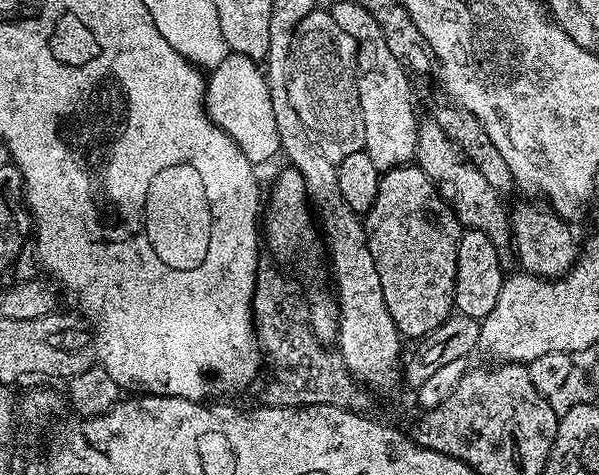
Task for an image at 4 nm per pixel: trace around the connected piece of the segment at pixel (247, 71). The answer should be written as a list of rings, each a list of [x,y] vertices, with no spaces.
[[[227,54],[220,65],[209,72],[206,79],[206,114],[244,153],[249,163],[261,165],[266,163],[275,154],[279,154],[278,130],[276,116],[272,113],[272,97],[268,97],[268,85],[263,68],[257,62],[243,55]]]

